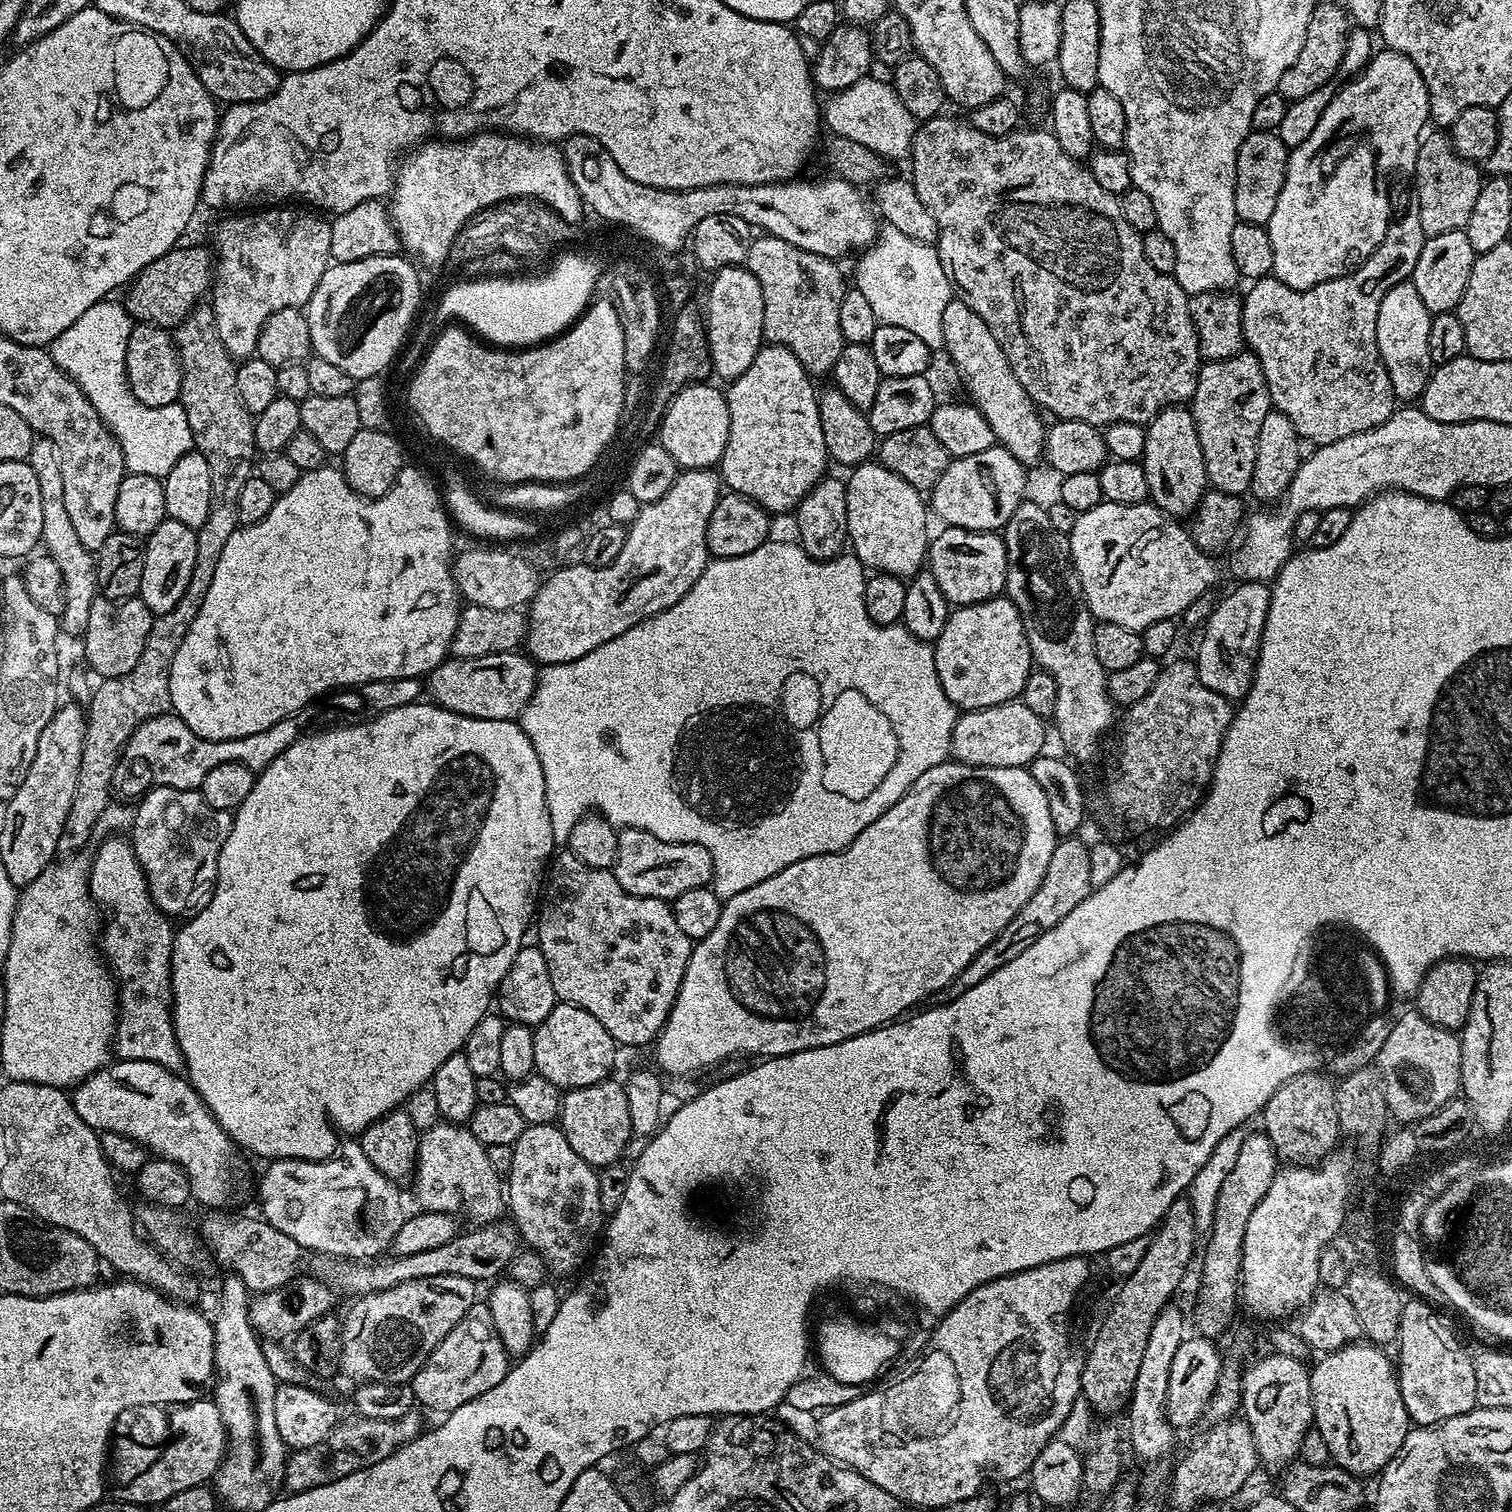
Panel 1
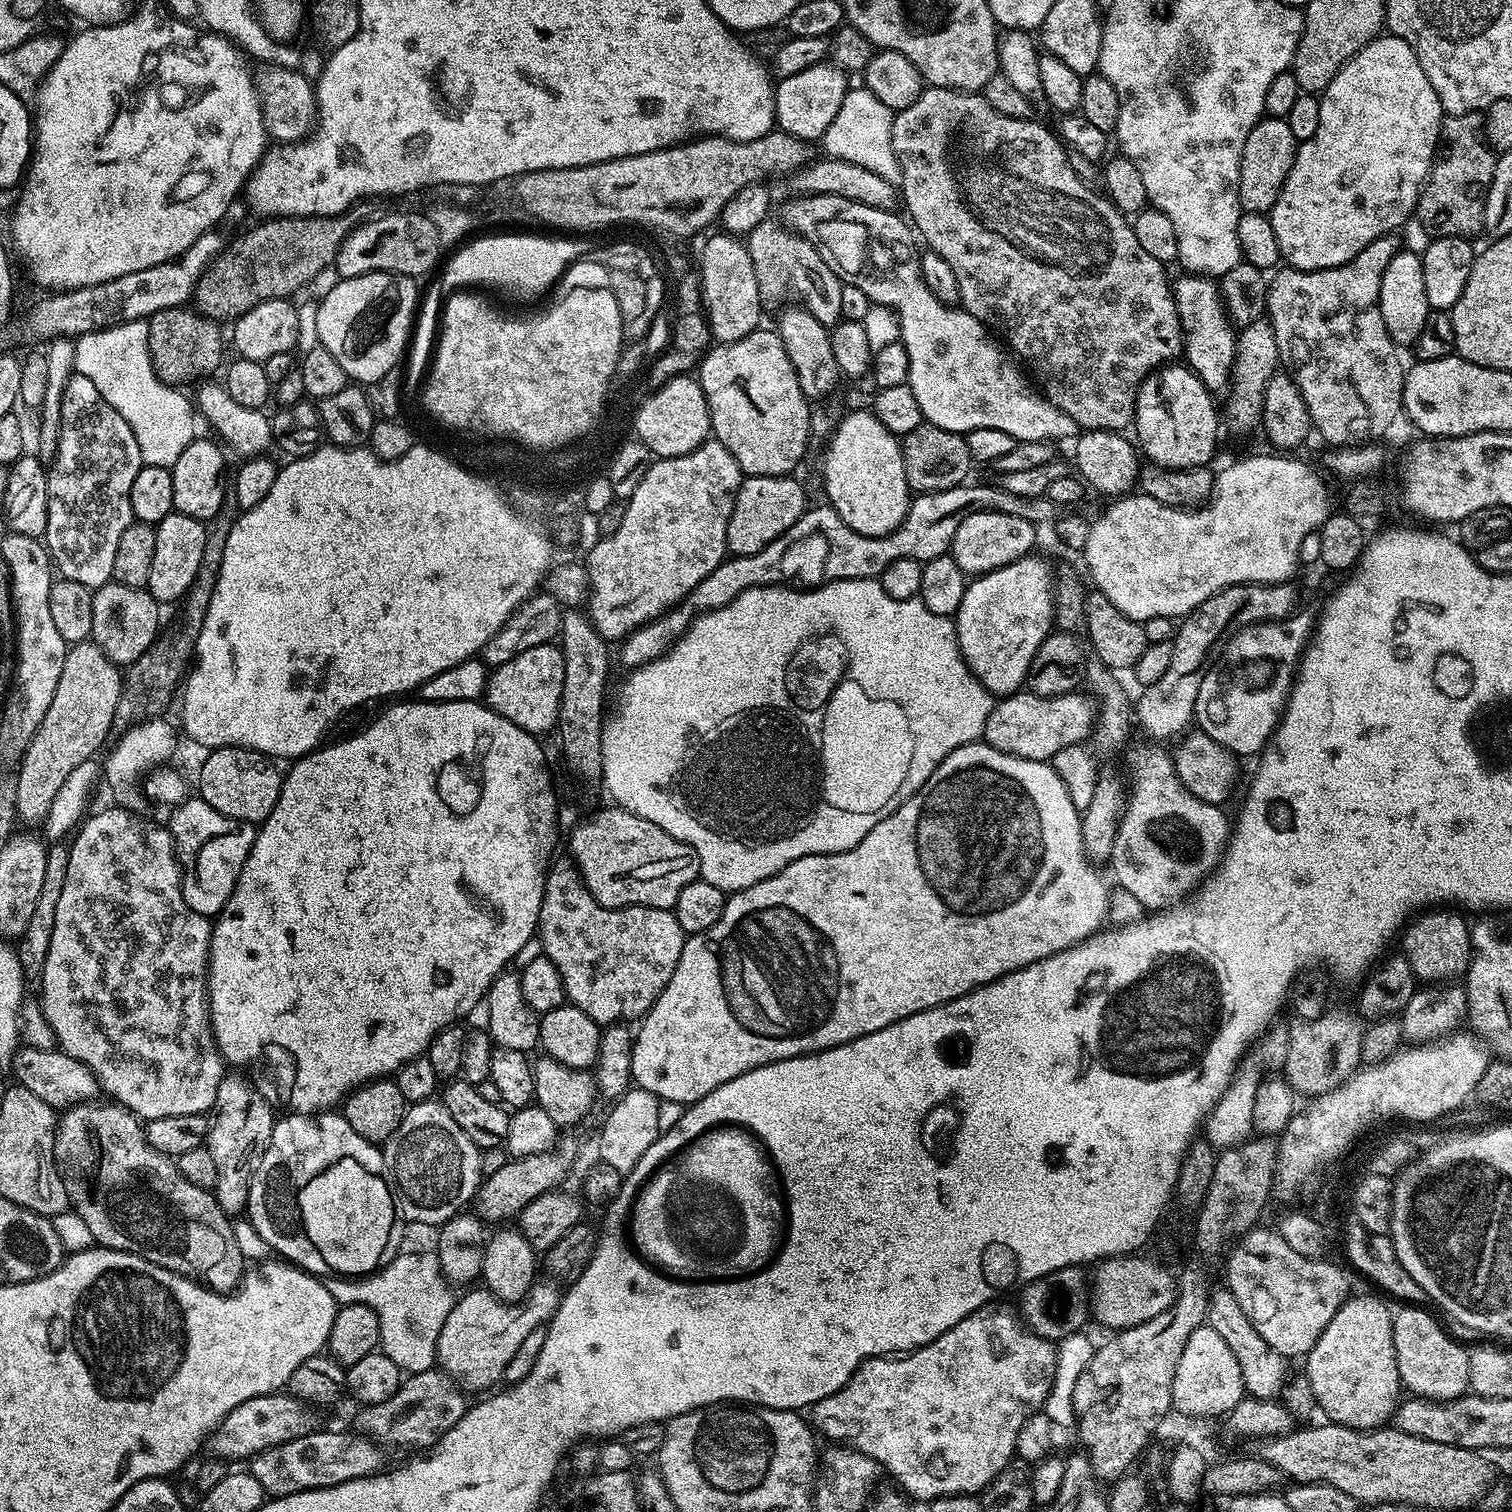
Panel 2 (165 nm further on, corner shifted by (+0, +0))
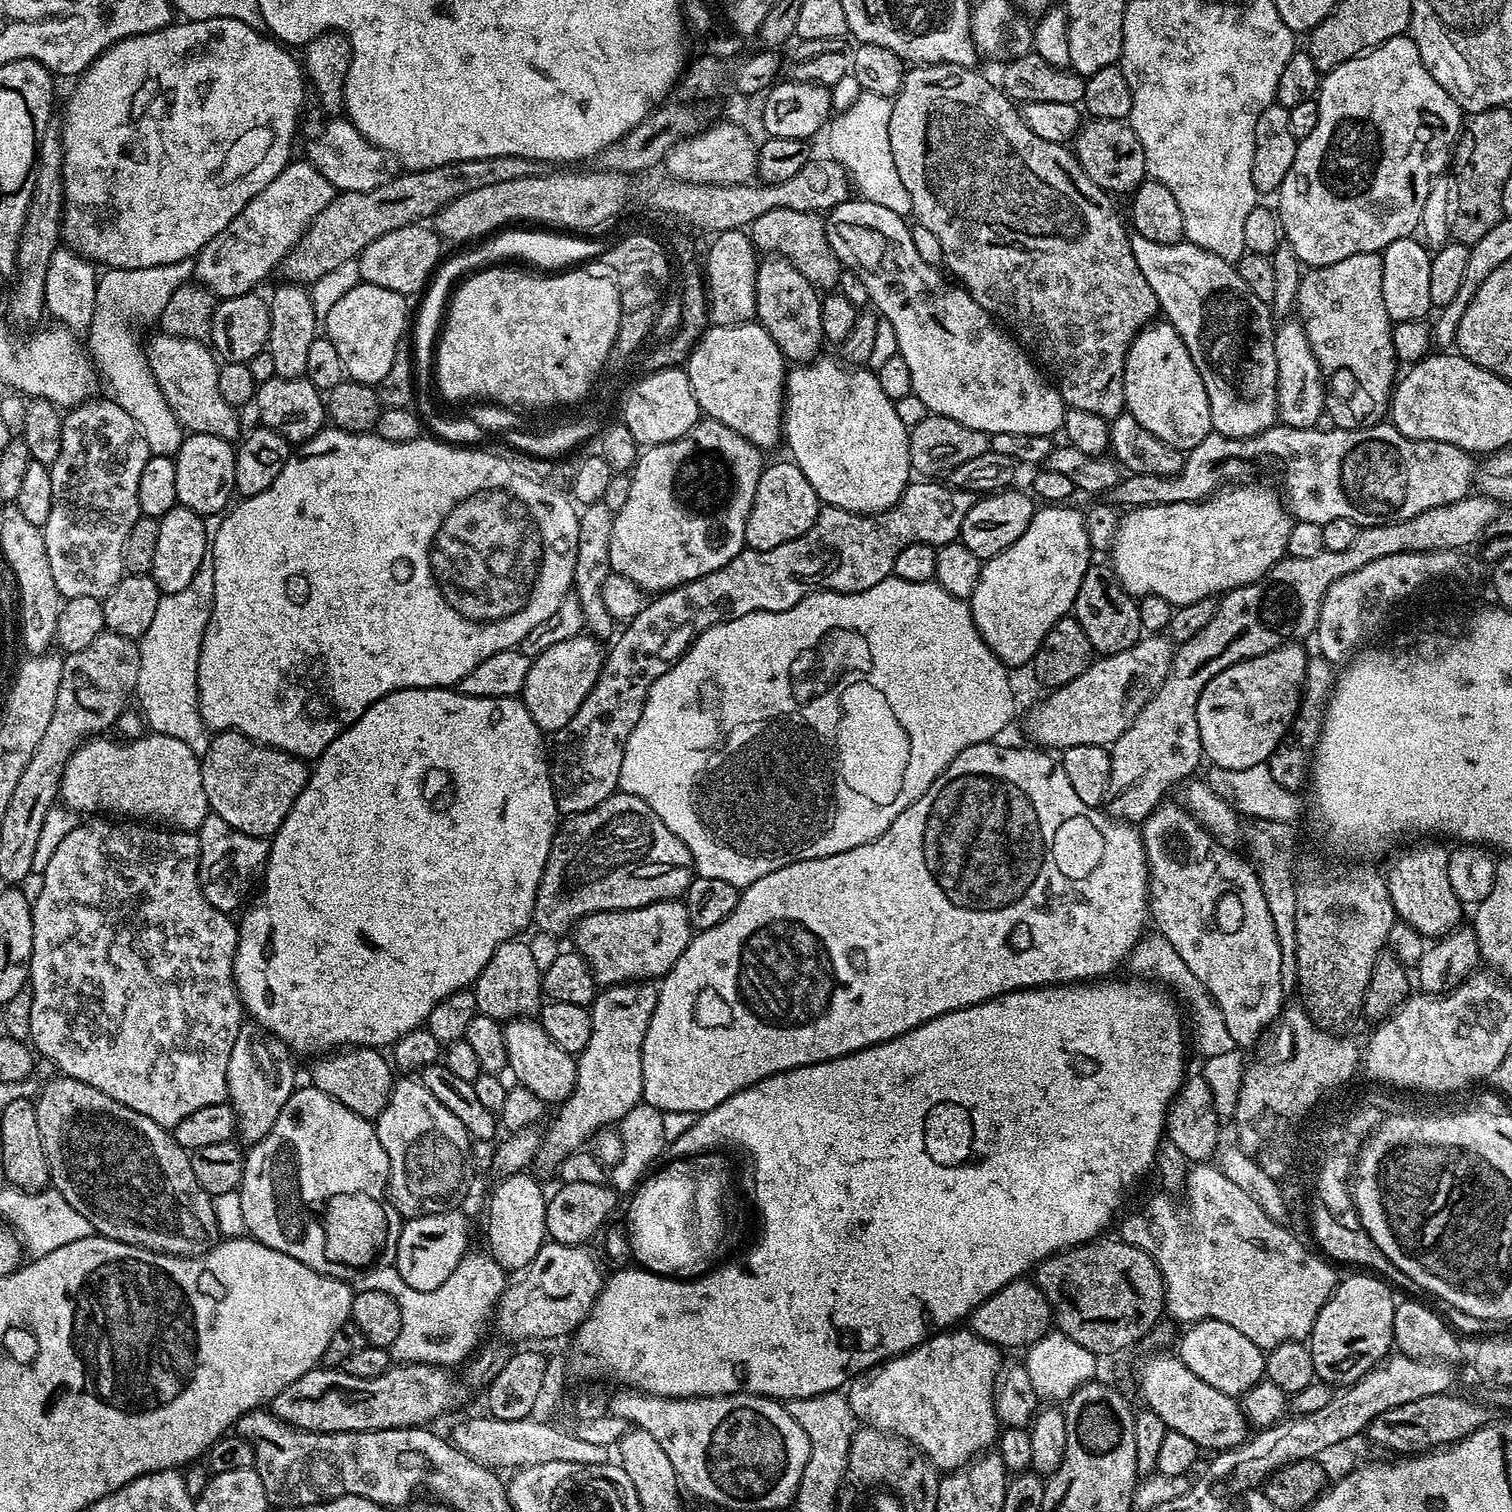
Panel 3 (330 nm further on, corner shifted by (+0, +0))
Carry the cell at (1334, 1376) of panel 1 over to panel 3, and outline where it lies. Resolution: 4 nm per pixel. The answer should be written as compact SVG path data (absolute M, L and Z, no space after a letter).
M1375 1274L1356 1275L1360 1276L1343 1277L1337 1283L1312 1327L1310 1349L1315 1379L1333 1386L1355 1384L1393 1347L1392 1327L1398 1303L1397 1297L1392 1297L1393 1289Z

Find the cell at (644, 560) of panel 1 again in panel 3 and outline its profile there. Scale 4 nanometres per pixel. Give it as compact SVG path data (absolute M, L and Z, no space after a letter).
M702 418L682 438L665 444L654 444L645 447L639 453L638 459L631 469L630 495L627 498L626 506L614 515L614 530L610 533L610 566L613 572L629 576L639 588L645 593L659 594L668 592L692 580L702 578L730 562L737 554L745 551L744 535L746 534L746 518L750 518L750 506L754 502L754 490L758 486L758 478L764 473L766 460L763 460L761 449L756 448L742 434L730 430L730 426L722 426L722 422Z

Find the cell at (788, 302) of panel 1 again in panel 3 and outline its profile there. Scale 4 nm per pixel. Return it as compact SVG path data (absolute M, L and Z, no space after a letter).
M785 208L766 210L762 218L751 224L750 235L756 249L764 254L781 256L818 290L832 290L839 285L842 265L826 238L824 220L817 213Z

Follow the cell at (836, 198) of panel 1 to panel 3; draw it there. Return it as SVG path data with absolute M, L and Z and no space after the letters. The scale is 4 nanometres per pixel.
M849 198L849 200L842 202L837 208L827 213L824 220L824 229L826 230L826 238L830 242L834 254L840 259L841 265L847 271L858 274L858 278L862 278L871 307L893 326L894 334L897 336L898 355L906 358L907 364L910 365L912 395L922 398L922 402L926 402L931 415L954 418L954 422L962 422L962 426L970 426L974 430L982 430L989 434L994 432L998 434L1042 434L1043 436L1055 437L1063 429L1066 405L1060 396L1060 392L1049 383L1045 373L1034 363L1033 357L1027 351L1022 350L1021 345L1005 329L1005 333L1000 329L1003 327L994 322L993 317L989 316L985 308L980 308L978 302L974 302L971 292L953 283L939 267L922 262L918 249L914 246L909 221L903 215L894 213L893 210L888 210L884 206L876 205L874 202L863 198Z

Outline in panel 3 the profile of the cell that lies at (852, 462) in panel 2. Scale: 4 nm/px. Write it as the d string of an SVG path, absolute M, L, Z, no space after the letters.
M824 354L807 364L793 367L787 373L784 381L784 430L782 436L786 444L788 440L788 448L792 451L791 459L800 467L802 474L806 474L806 482L810 482L810 486L814 486L816 497L825 505L865 514L885 512L887 508L894 506L894 502L898 502L898 498L910 483L912 463L910 462L910 450L908 449L909 431L906 426L902 426L902 422L898 419L898 410L894 401L886 398L886 394L882 394L882 386L878 386L875 371L871 371L867 367L849 366L839 359L831 360L827 354Z

